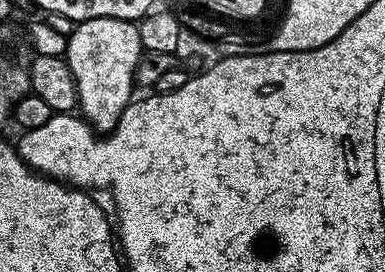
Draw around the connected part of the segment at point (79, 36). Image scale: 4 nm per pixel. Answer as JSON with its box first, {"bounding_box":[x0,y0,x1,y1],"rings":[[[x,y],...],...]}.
{"bounding_box":[64,16,144,136],"rings":[[[97,16],[87,18],[90,18],[87,22],[82,22],[74,31],[69,31],[64,57],[76,80],[77,109],[81,117],[99,135],[105,136],[116,129],[120,116],[135,97],[134,73],[144,49],[139,27],[131,19]]]}

